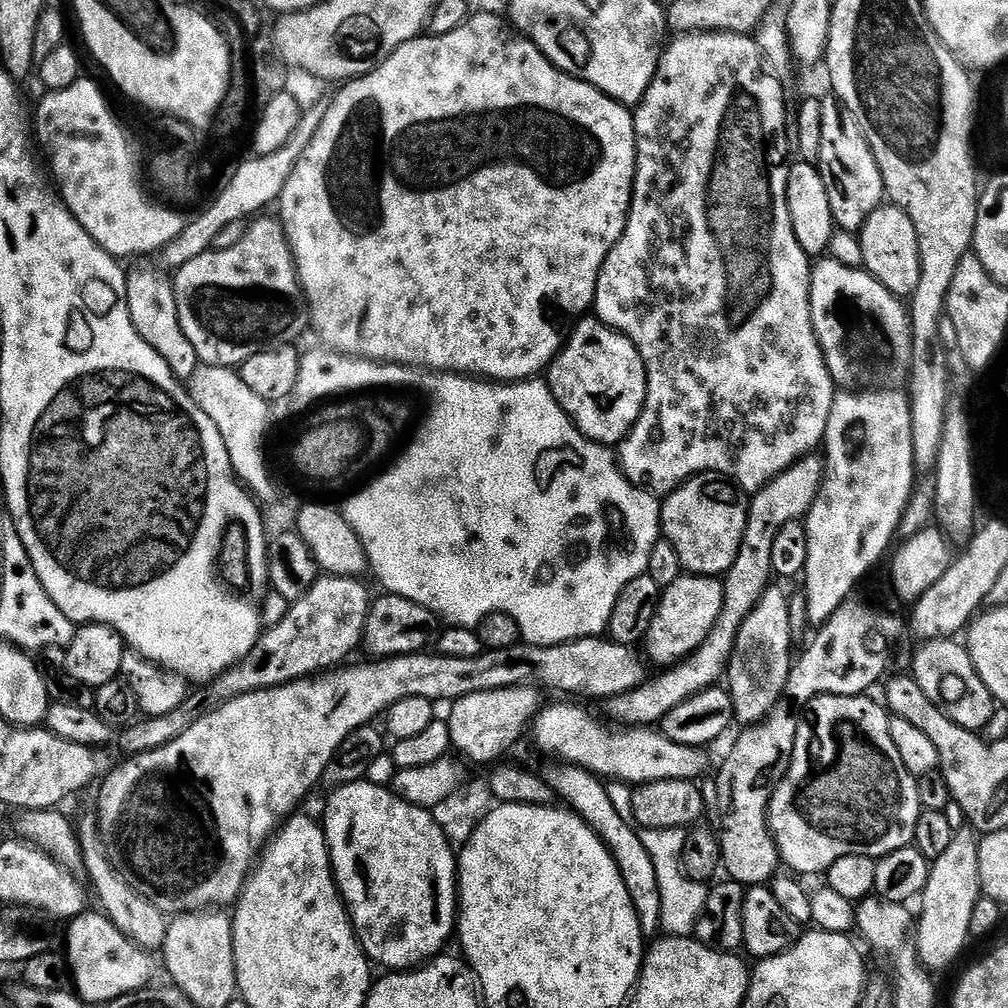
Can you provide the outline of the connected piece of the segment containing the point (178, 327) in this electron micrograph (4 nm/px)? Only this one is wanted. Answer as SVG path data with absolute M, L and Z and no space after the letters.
M140 264L133 272L127 273L130 318L134 322L134 330L138 330L140 337L167 362L172 373L182 382L192 382L197 379L200 359L194 346L190 346L190 338L182 334L182 322L178 322L178 302L173 277L167 271L157 268Z

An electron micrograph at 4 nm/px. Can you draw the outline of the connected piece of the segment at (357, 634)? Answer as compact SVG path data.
M319 577L302 600L289 607L282 622L269 627L261 635L258 648L252 655L232 670L233 695L241 696L256 689L288 684L341 665L345 661L343 659L363 641L372 594L362 583L357 577Z

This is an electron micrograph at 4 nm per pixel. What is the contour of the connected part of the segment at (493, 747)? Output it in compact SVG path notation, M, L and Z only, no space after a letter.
M519 684L509 688L486 690L478 694L466 694L451 705L452 713L447 713L446 716L450 738L452 739L452 748L456 750L461 748L466 755L472 756L472 760L476 764L484 764L487 760L496 760L499 756L506 755L523 738L524 731L527 728L529 731L530 725L541 711L540 692L541 689L532 684Z

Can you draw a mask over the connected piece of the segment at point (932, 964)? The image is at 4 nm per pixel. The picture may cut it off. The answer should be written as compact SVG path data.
M970 826L957 829L947 850L938 854L931 863L930 876L920 895L922 914L916 922L916 946L919 950L920 963L930 972L944 970L954 963L960 952L971 939L970 921L974 914L974 906L982 896L980 887L980 838L977 831Z

